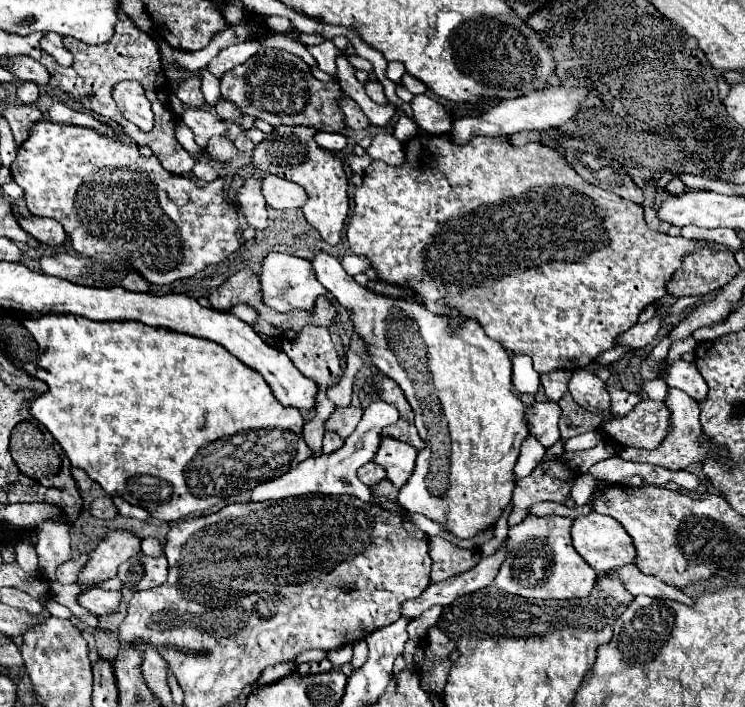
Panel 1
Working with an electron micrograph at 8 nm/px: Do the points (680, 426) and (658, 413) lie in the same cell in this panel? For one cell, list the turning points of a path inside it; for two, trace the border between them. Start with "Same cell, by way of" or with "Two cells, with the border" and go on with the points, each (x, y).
Two cells, with the border (621, 448), (653, 450), (663, 444), (671, 426), (671, 410), (664, 402)

